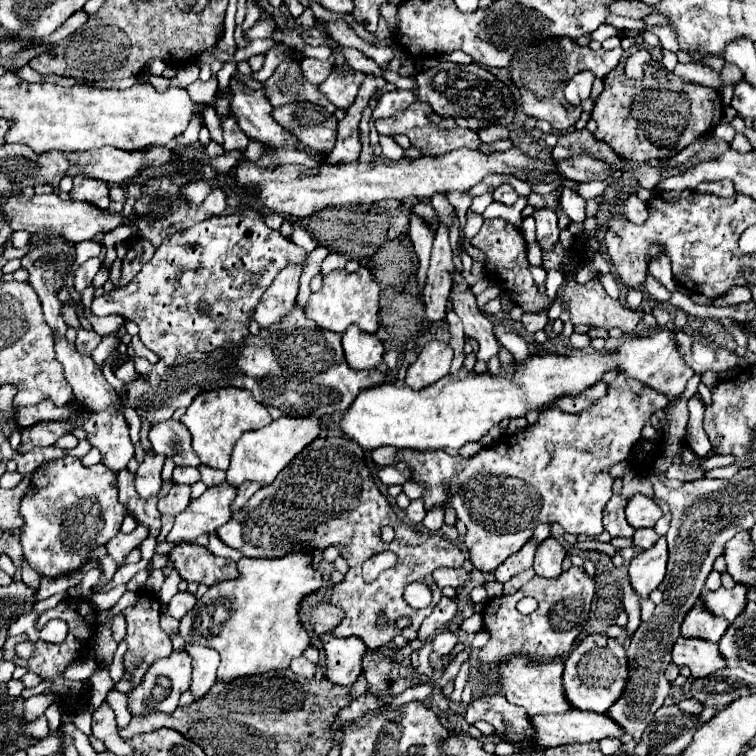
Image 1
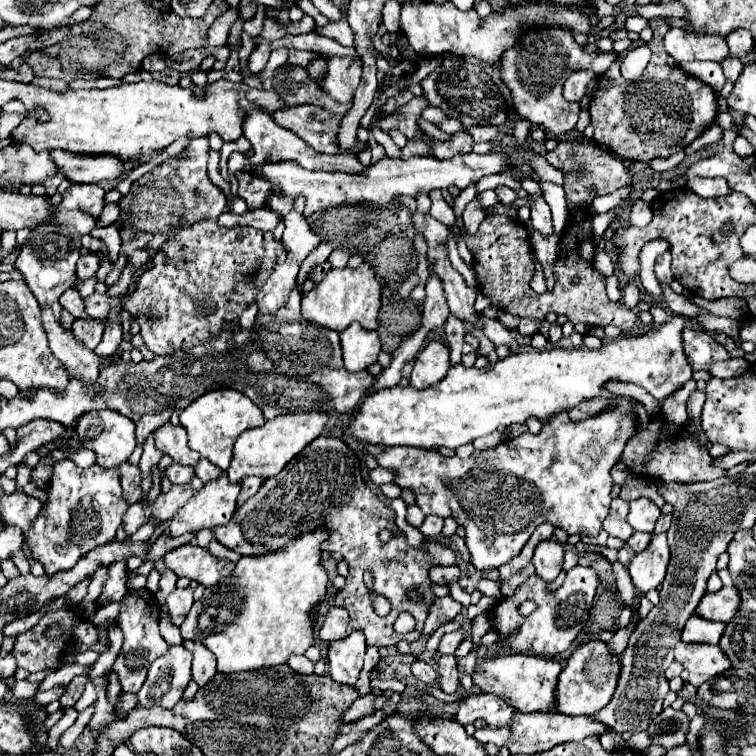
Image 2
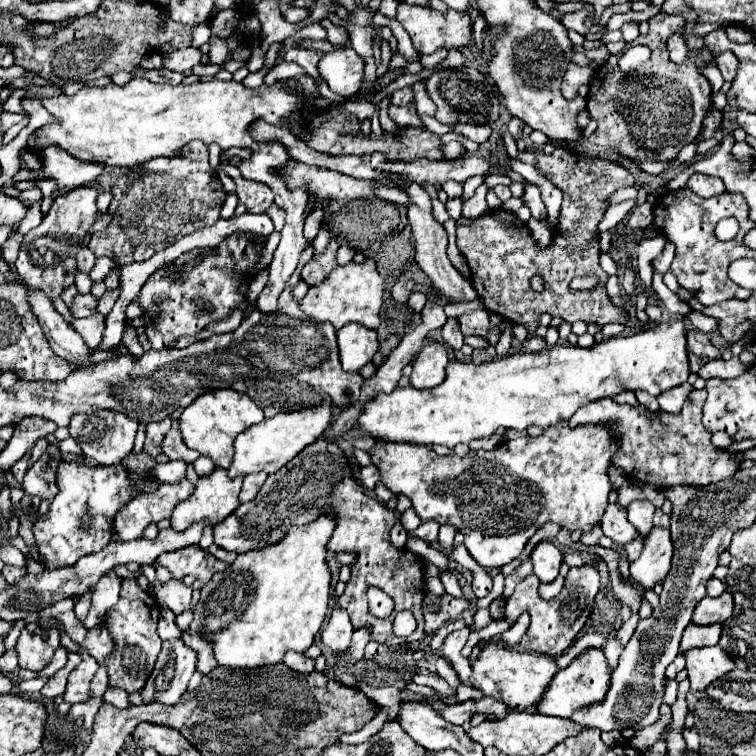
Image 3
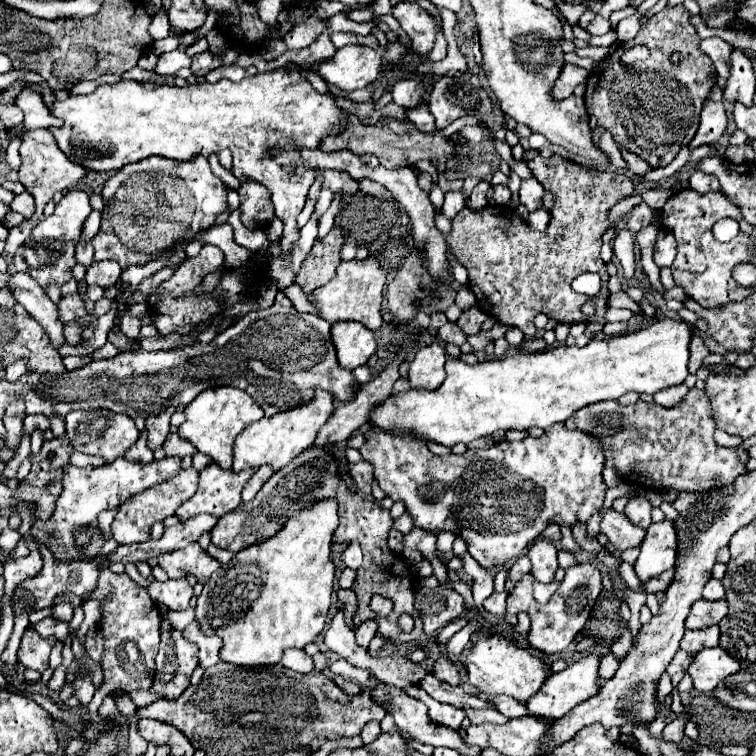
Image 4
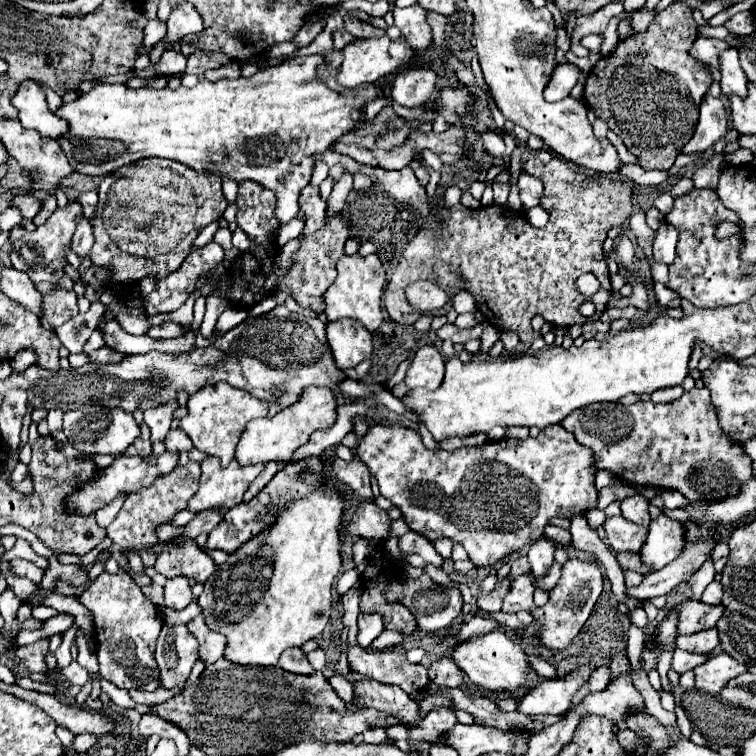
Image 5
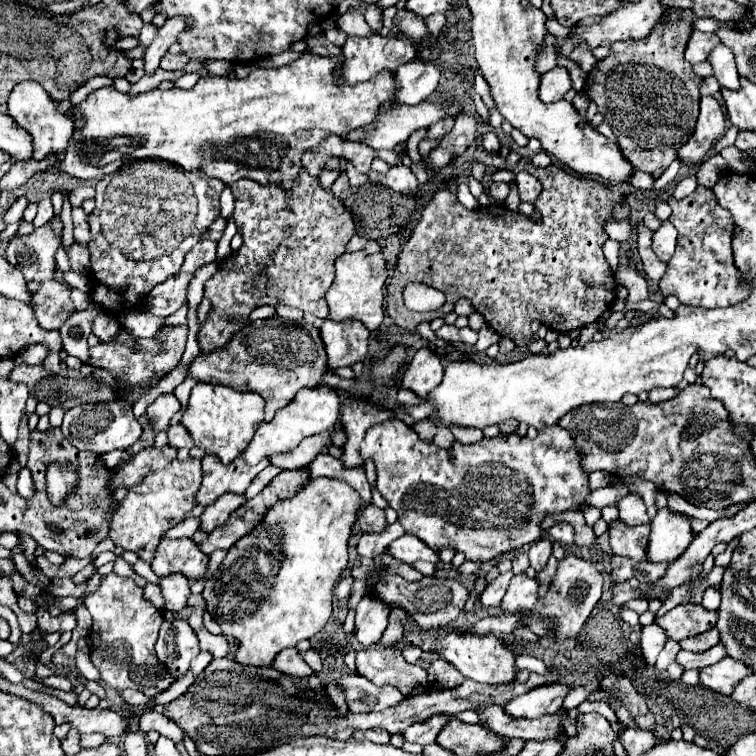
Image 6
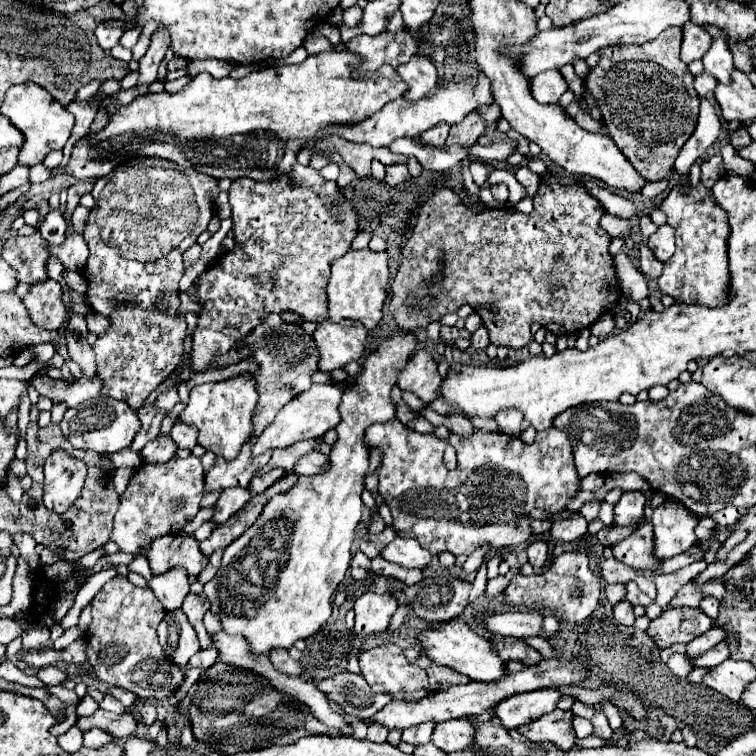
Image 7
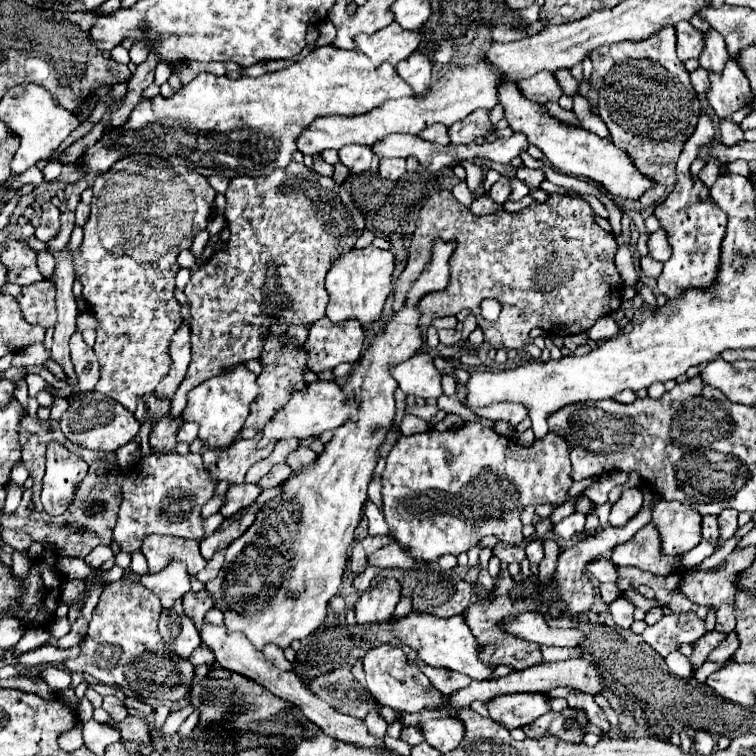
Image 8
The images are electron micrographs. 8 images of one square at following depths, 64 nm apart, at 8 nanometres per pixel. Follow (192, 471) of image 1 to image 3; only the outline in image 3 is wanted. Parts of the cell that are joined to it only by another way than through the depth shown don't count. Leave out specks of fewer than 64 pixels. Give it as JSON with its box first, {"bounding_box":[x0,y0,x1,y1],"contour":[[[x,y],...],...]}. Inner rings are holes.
{"bounding_box":[148,462,186,482],"contour":[[[166,462],[166,464],[158,464],[154,468],[154,472],[148,472],[148,476],[158,478],[160,482],[176,482],[186,478],[186,464],[184,462]]]}

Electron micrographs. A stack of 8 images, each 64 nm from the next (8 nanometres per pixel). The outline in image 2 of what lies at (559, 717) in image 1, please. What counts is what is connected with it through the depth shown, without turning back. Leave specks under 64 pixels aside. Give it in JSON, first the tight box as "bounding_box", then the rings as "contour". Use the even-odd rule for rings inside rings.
{"bounding_box":[474,712,610,754],"contour":[[[536,712],[536,714],[520,714],[514,718],[510,728],[494,728],[488,726],[484,730],[476,730],[474,738],[482,744],[496,744],[496,746],[506,746],[512,754],[534,754],[542,750],[550,750],[556,744],[564,742],[578,742],[588,736],[602,736],[604,732],[610,732],[610,728],[604,728],[604,724],[596,724],[590,716],[564,716],[560,712]]]}

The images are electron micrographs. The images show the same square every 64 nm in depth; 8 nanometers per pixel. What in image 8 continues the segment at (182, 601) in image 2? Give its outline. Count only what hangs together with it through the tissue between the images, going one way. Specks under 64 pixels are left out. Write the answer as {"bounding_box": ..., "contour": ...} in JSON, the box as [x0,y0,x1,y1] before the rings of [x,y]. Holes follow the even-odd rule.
{"bounding_box":[142,562,190,608],"contour":[[[172,562],[156,574],[142,576],[142,586],[152,590],[160,598],[162,608],[172,608],[172,604],[190,590],[190,576],[184,564]]]}

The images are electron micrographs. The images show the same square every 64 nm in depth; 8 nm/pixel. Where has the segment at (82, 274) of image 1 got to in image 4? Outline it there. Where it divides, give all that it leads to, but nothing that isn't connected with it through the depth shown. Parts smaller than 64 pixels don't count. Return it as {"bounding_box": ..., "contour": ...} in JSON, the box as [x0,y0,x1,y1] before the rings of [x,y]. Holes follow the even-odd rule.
{"bounding_box":[76,242,94,268],"contour":[[[78,242],[76,244],[76,260],[78,264],[82,264],[84,268],[90,268],[90,264],[94,262],[94,250],[92,250],[92,244],[90,242]]]}

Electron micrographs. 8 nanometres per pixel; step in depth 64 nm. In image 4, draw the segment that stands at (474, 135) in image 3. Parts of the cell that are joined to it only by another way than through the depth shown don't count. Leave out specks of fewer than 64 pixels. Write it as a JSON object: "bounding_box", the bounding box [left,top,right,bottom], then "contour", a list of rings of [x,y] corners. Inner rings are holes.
{"bounding_box":[462,126,488,142],"contour":[[[464,126],[462,128],[462,136],[470,142],[482,142],[488,136],[488,128],[482,126]]]}

